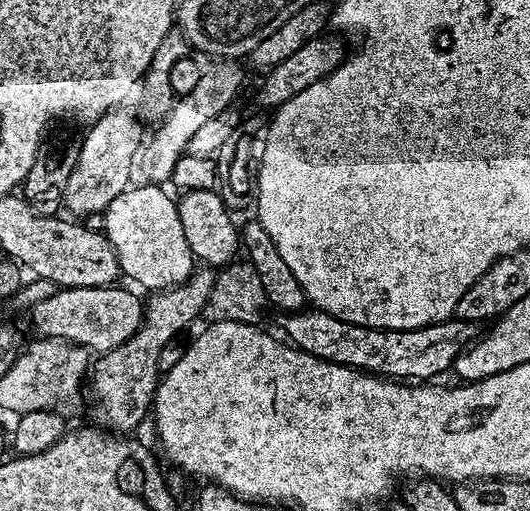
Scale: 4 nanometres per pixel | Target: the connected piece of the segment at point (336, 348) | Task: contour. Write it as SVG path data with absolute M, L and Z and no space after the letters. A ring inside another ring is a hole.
M302 308L286 313L282 318L285 318L281 322L281 330L286 334L284 337L304 354L389 380L440 379L437 377L452 367L453 361L466 346L473 345L479 334L478 323L462 322L456 316L448 322L436 322L410 330L376 330L356 326L316 308Z

